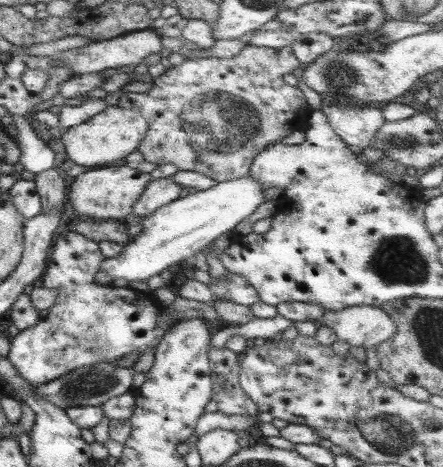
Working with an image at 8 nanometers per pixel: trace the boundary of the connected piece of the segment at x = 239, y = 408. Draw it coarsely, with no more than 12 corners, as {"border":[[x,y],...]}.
{"border":[[208,348],[211,400],[225,415],[260,409],[238,384],[240,355]]}

